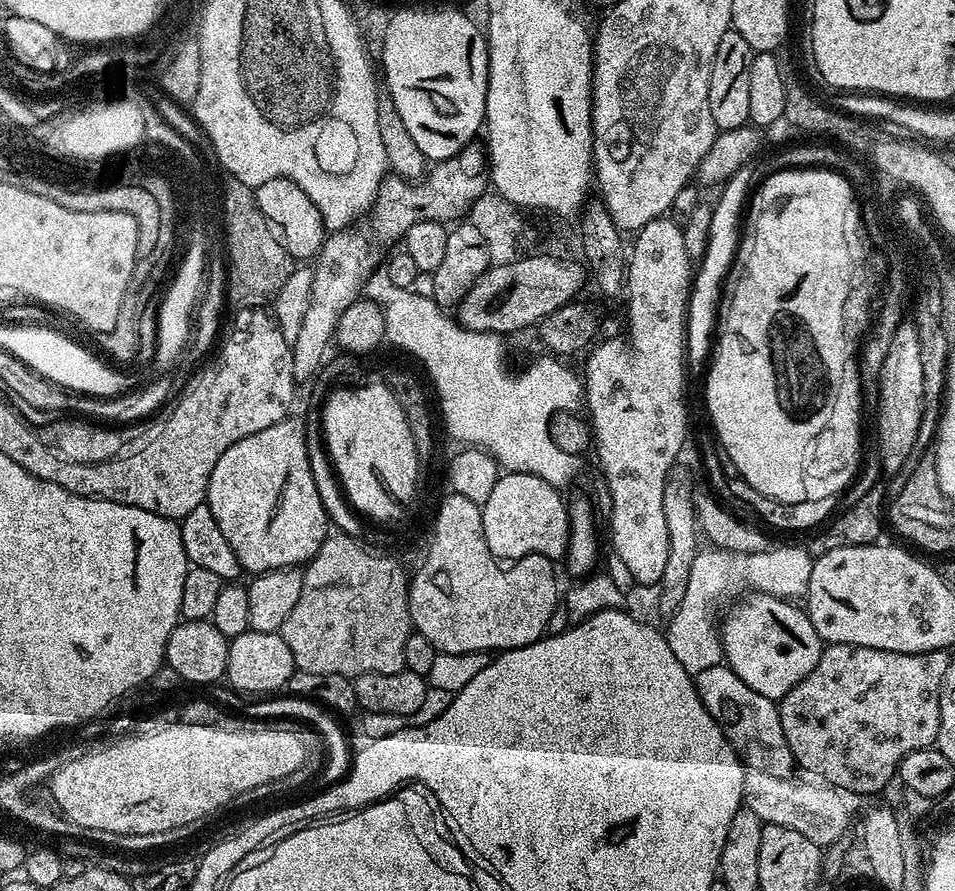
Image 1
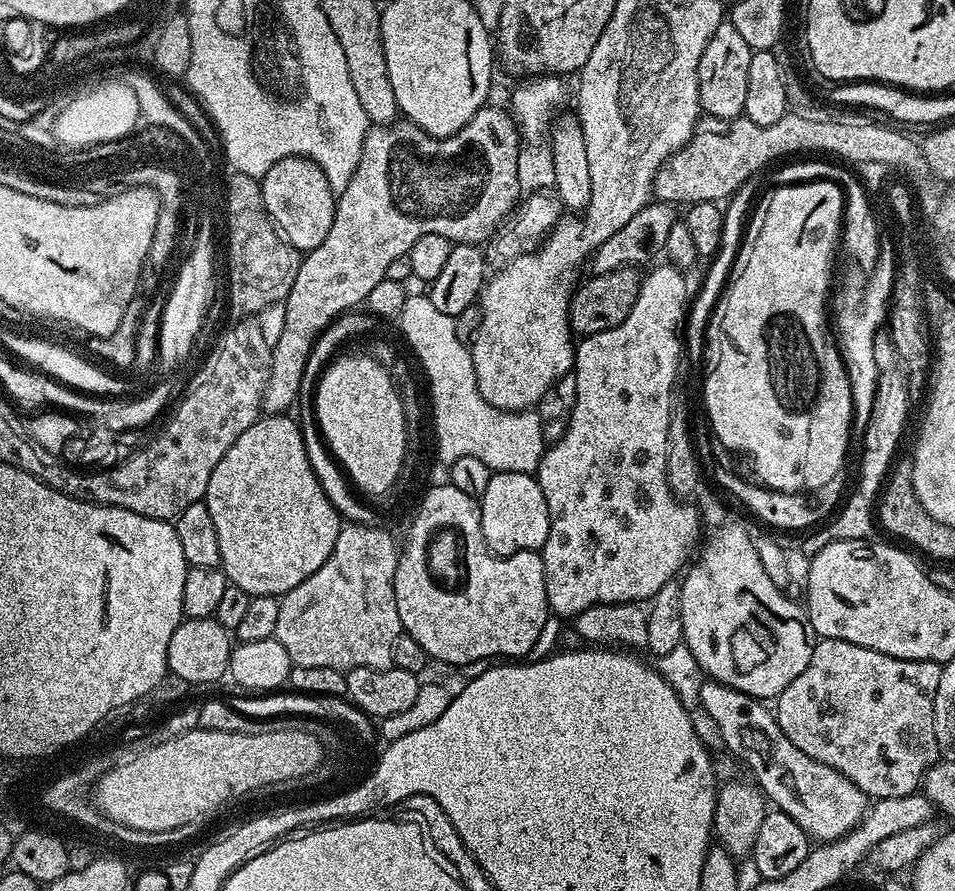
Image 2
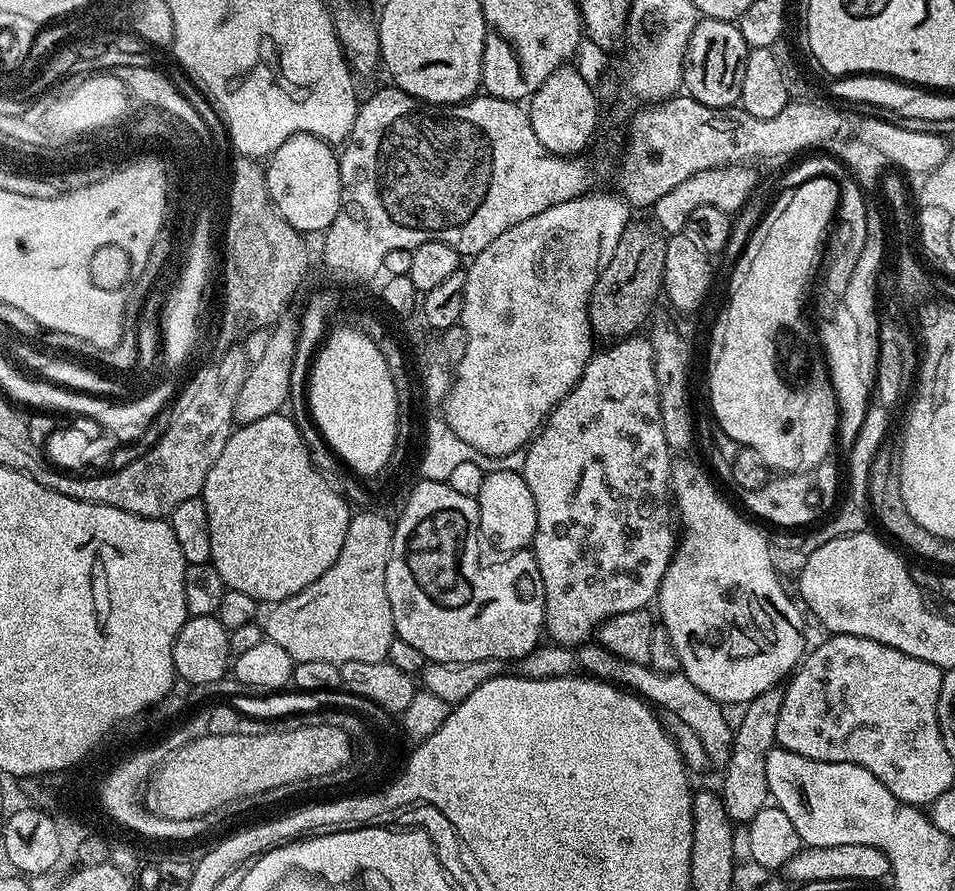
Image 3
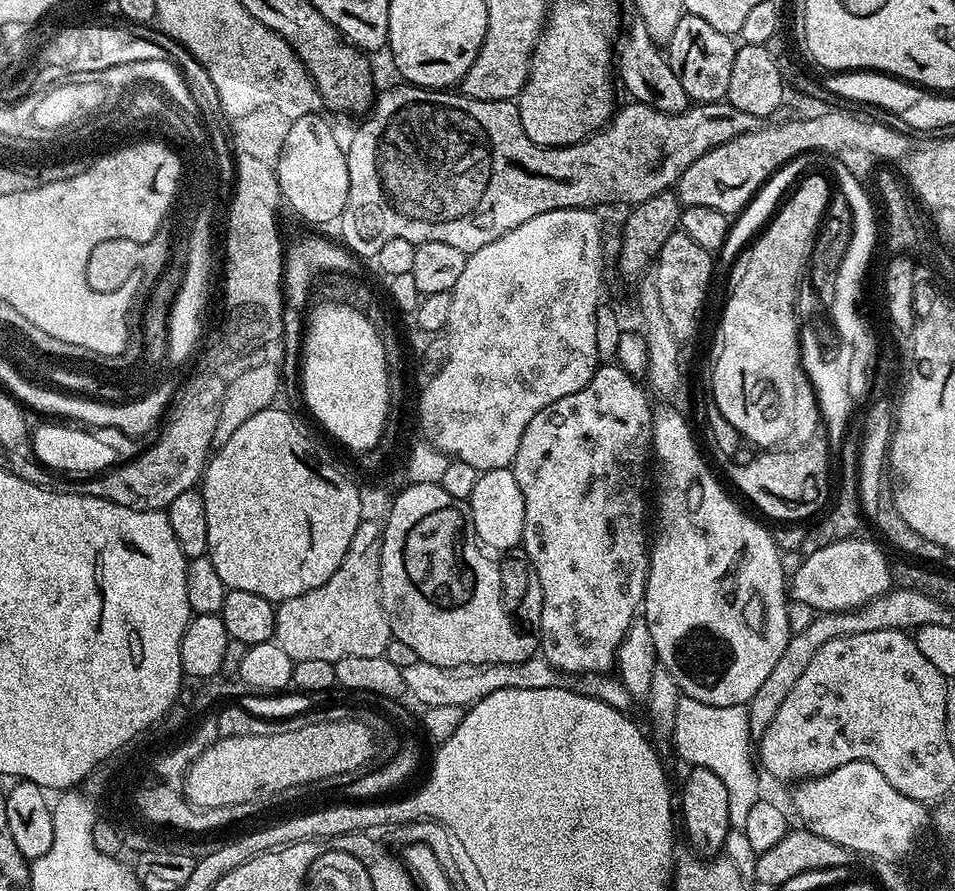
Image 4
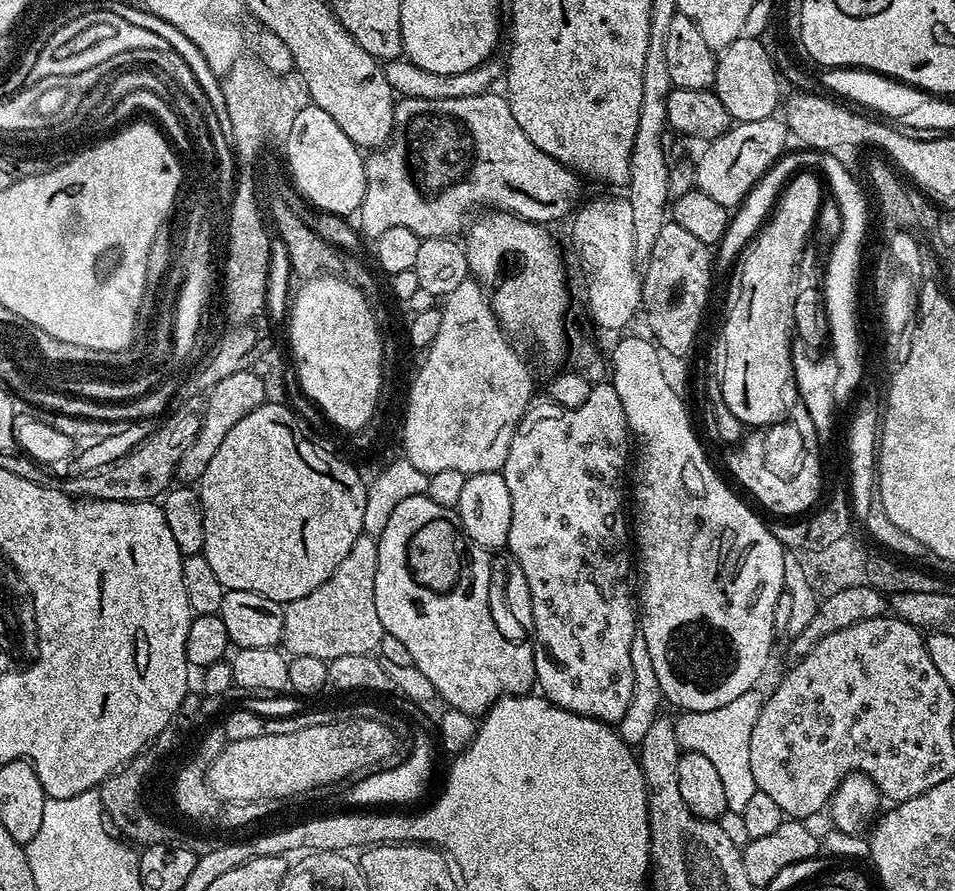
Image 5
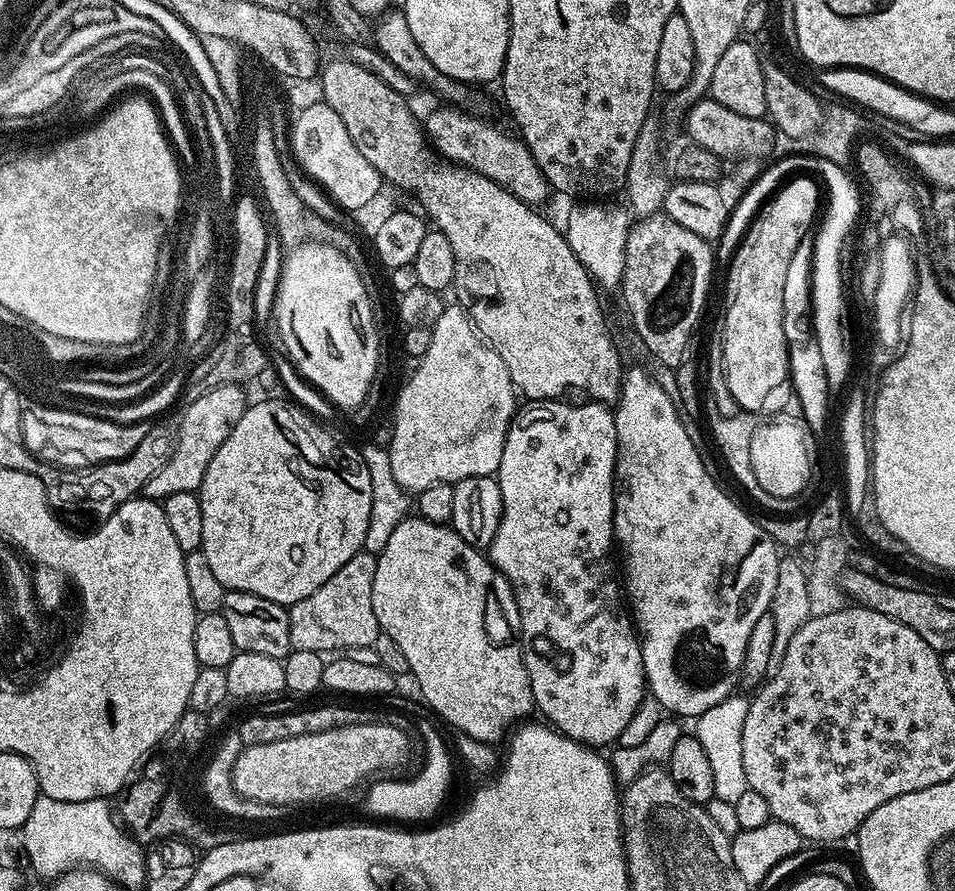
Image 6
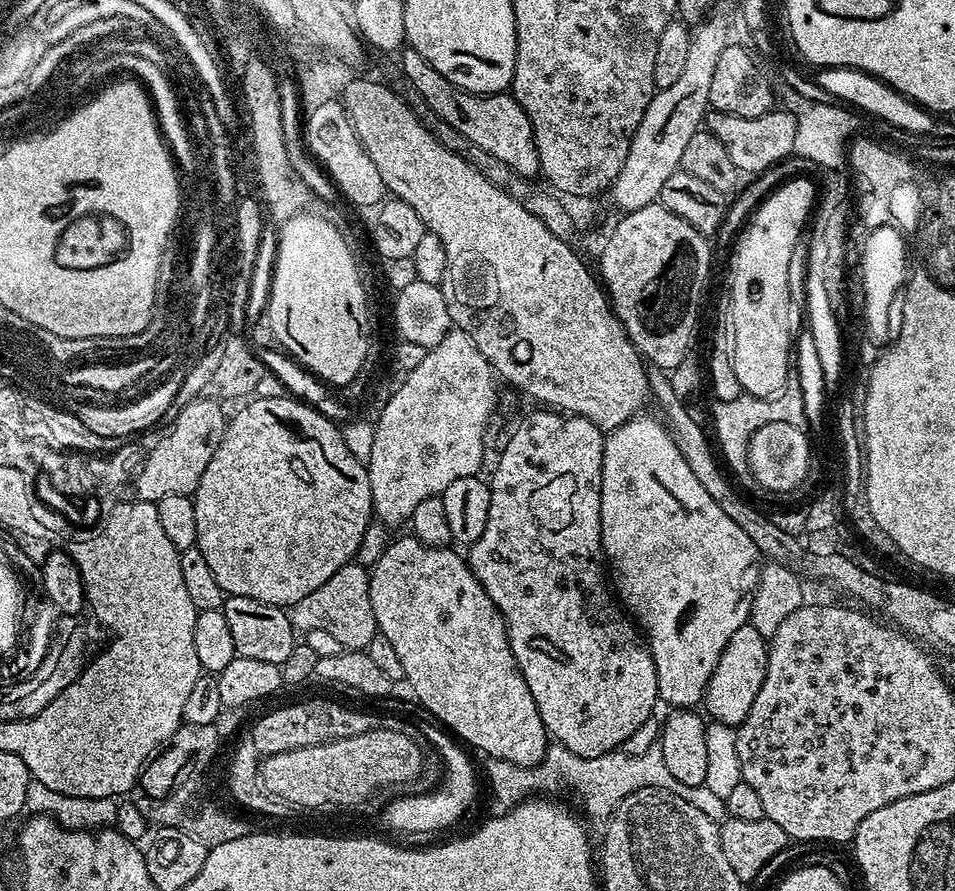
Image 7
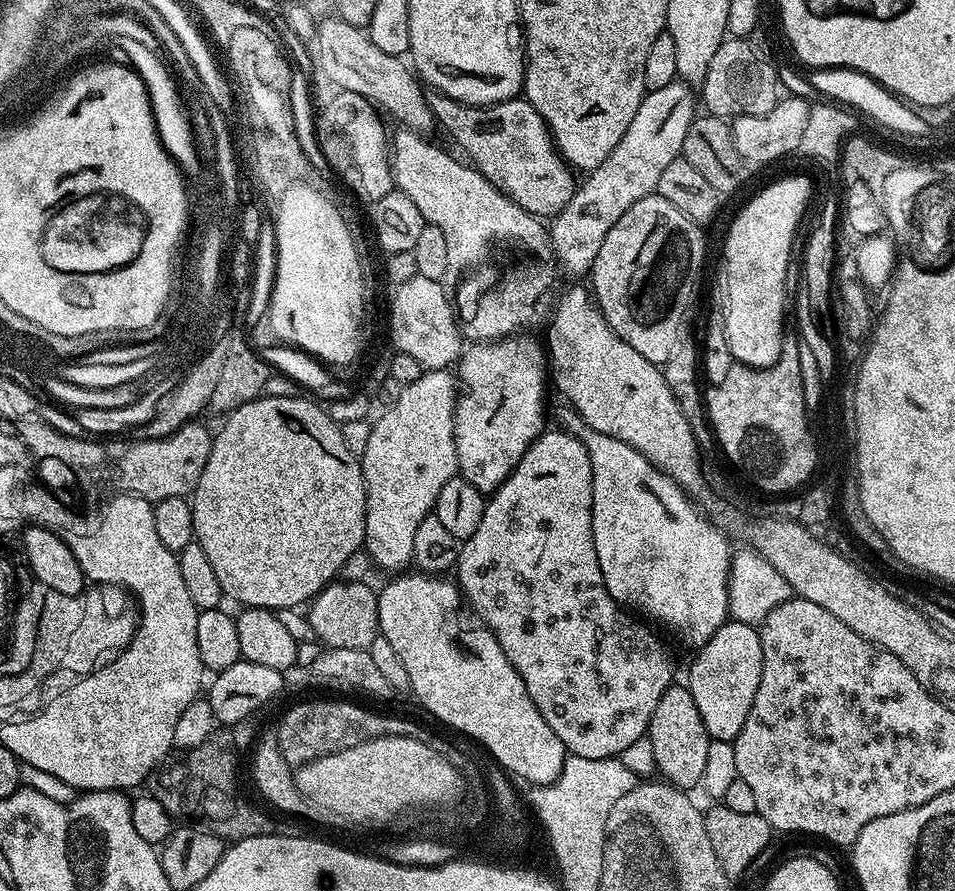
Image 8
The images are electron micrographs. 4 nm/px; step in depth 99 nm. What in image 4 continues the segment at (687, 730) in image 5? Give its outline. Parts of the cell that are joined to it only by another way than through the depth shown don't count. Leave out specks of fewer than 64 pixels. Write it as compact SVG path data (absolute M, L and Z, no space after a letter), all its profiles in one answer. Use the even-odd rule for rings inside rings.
M681 695L678 710L674 710L672 740L676 752L692 768L705 768L722 778L726 794L730 794L730 826L744 829L754 802L762 799L757 761L754 759L754 737L748 721L748 709L738 706L710 706Z

